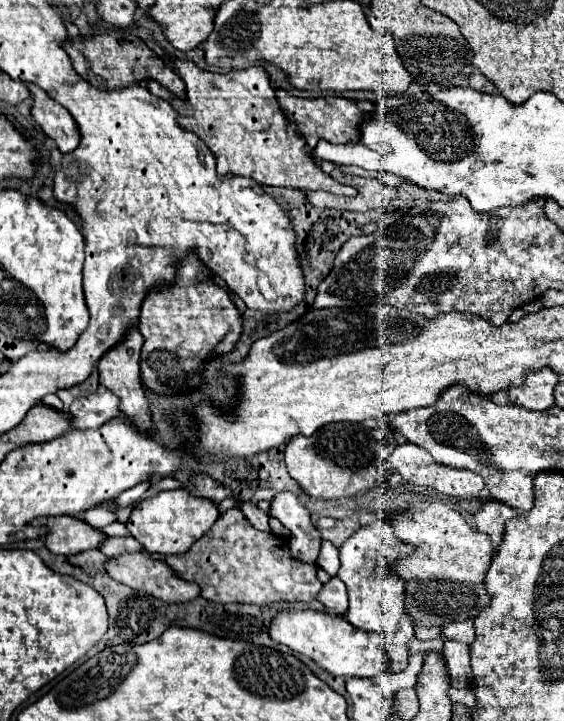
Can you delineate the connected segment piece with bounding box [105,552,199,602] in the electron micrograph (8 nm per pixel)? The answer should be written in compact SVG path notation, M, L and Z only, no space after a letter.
M131 552L131 554L121 554L117 558L109 558L105 560L105 570L113 580L127 584L133 590L147 592L163 602L189 602L199 596L199 586L195 586L193 582L183 582L171 572L171 568L163 560L153 560L149 554L143 552Z

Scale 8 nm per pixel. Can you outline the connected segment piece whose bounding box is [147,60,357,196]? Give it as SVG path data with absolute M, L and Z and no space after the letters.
M175 60L175 68L187 86L187 100L175 98L169 90L159 86L157 82L147 84L149 92L157 98L169 100L175 106L177 122L183 130L197 134L211 154L217 160L217 174L223 178L225 174L247 176L253 178L261 186L283 186L295 190L325 190L339 196L355 196L357 190L345 184L335 182L327 176L311 152L307 152L307 144L303 138L297 138L295 124L287 118L283 108L277 102L275 90L269 84L269 76L263 68L245 68L229 74L209 74L197 68L193 62Z

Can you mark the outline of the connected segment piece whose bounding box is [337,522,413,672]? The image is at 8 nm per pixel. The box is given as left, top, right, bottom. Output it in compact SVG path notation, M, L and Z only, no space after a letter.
M373 522L371 526L361 526L339 548L341 570L337 576L345 582L347 594L349 594L347 620L355 628L373 630L383 638L383 648L385 648L389 672L403 672L407 668L407 656L409 656L407 642L413 638L413 622L411 622L411 616L405 612L403 580L397 576L377 578L375 570L377 570L377 566L405 558L405 554L411 554L411 546L403 546L393 536L389 522Z

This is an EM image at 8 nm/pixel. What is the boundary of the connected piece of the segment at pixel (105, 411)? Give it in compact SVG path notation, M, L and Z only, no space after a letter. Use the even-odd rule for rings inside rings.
M109 390L77 398L71 404L69 414L71 414L71 428L75 430L99 428L119 414L119 398L115 398Z

